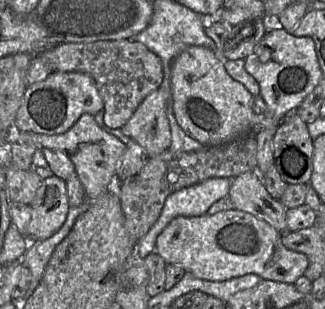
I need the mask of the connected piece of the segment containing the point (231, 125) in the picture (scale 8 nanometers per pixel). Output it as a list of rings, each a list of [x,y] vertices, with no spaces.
[[[190,46],[171,65],[173,111],[183,131],[205,146],[217,146],[258,130],[251,93],[227,73],[216,53],[202,46]]]

